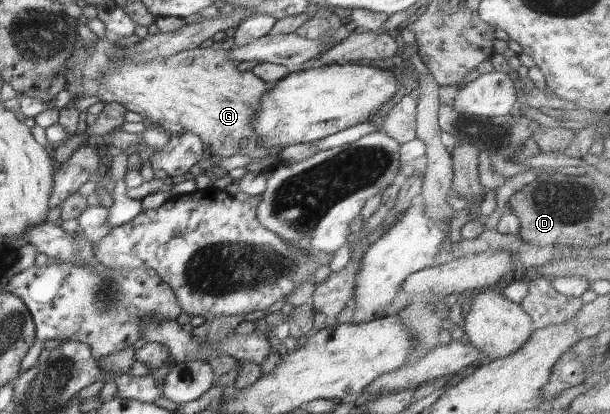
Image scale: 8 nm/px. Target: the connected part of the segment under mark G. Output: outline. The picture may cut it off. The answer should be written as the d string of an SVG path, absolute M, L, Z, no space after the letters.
M97 36L90 48L84 48L80 39L76 40L76 46L66 60L66 66L62 68L62 75L66 80L65 89L70 91L73 99L83 97L100 97L100 101L106 103L120 103L128 111L139 113L147 117L152 123L161 125L168 133L192 132L205 143L214 156L230 157L242 154L250 156L250 161L259 161L260 158L276 156L280 159L282 147L270 147L266 149L260 145L260 137L252 129L252 118L260 104L260 96L270 88L270 84L262 81L252 71L240 71L238 61L228 57L226 49L194 48L180 51L168 58L150 60L150 62L124 62L118 64L118 53L125 49L114 44L106 36Z

